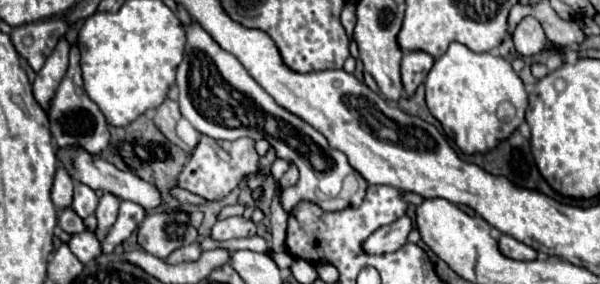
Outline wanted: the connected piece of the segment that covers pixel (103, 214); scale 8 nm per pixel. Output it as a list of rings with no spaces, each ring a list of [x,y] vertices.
[[[104,193],[100,197],[100,205],[96,209],[96,217],[98,217],[98,233],[96,233],[96,237],[98,239],[102,239],[104,233],[108,231],[108,227],[114,225],[116,215],[118,215],[118,205],[120,205],[120,199],[114,197],[112,193]]]

